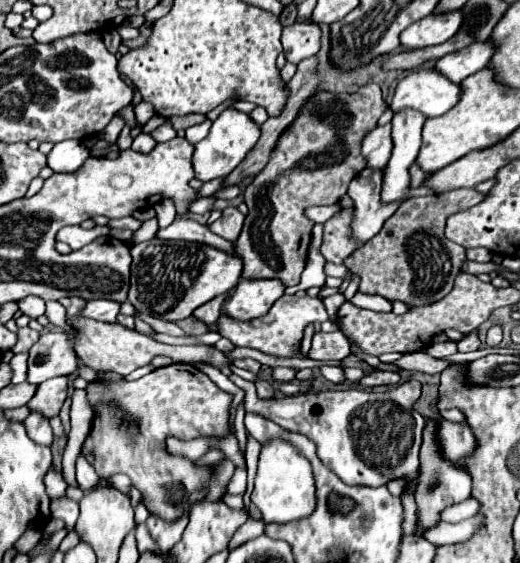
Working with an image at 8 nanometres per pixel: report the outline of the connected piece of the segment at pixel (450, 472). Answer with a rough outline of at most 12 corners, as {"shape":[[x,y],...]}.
{"shape":[[435,422],[423,432],[415,492],[419,530],[471,496],[469,472],[443,460]]}

